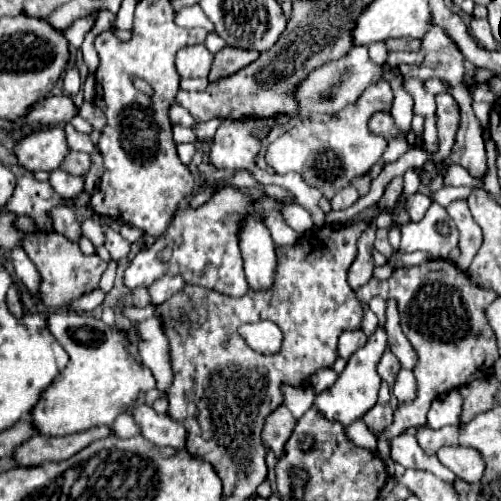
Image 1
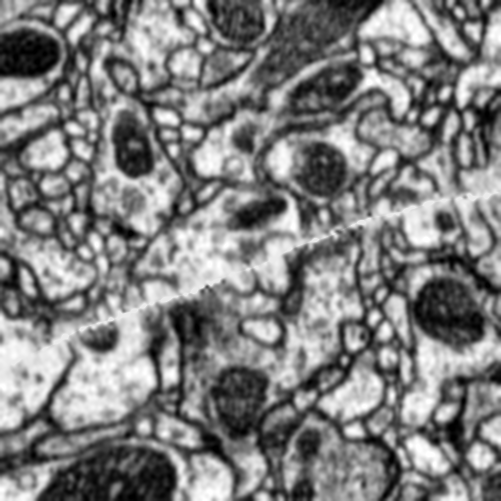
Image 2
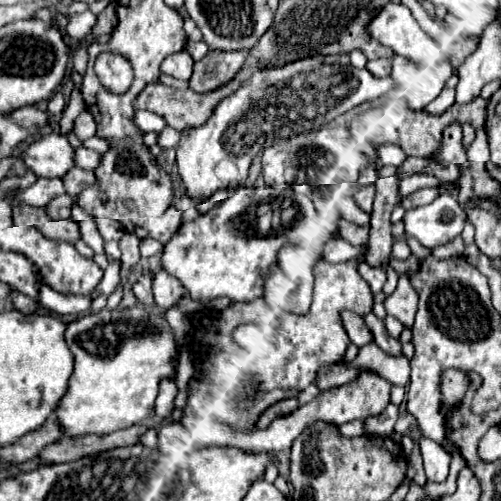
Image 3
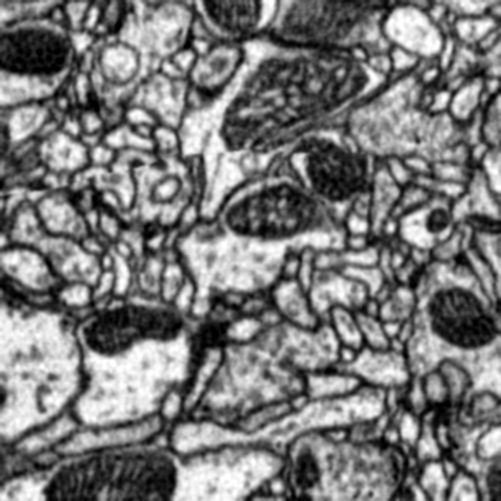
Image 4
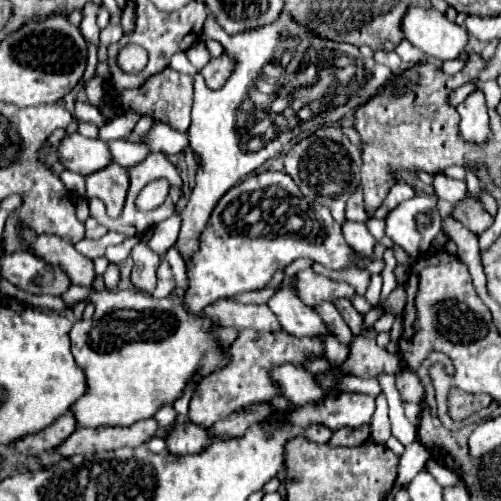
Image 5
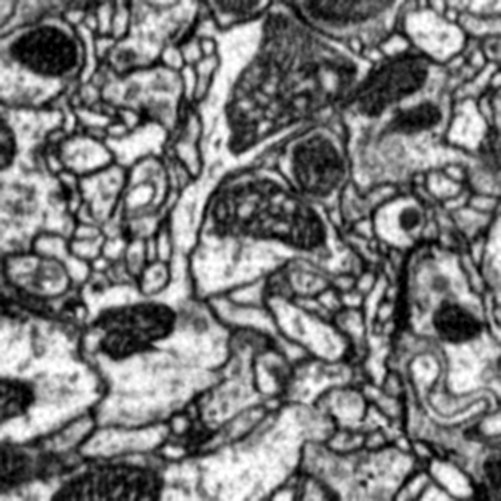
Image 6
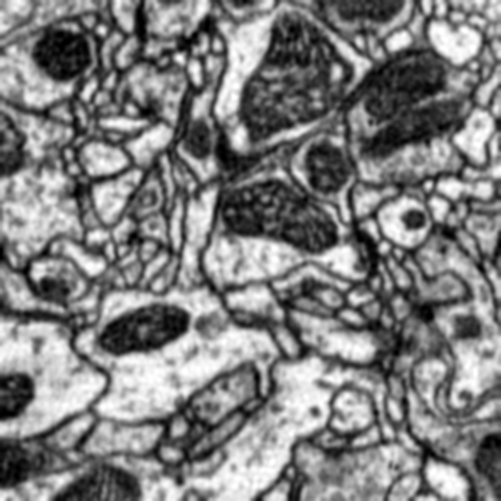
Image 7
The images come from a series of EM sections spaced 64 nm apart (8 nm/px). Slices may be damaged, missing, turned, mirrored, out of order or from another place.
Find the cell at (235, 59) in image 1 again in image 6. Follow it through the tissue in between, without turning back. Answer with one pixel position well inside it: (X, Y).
(207, 66)

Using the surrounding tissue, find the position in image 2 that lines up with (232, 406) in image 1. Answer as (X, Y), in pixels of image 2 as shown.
(239, 403)

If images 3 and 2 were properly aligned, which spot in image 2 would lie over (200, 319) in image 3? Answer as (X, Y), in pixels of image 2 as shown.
(201, 310)

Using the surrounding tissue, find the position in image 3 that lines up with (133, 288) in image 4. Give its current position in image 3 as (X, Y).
(128, 294)

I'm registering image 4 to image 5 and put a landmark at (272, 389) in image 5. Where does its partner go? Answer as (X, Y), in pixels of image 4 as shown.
(282, 388)

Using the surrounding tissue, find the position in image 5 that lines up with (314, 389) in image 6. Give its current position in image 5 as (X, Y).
(323, 391)

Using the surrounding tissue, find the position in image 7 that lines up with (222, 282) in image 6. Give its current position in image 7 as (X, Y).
(231, 284)

